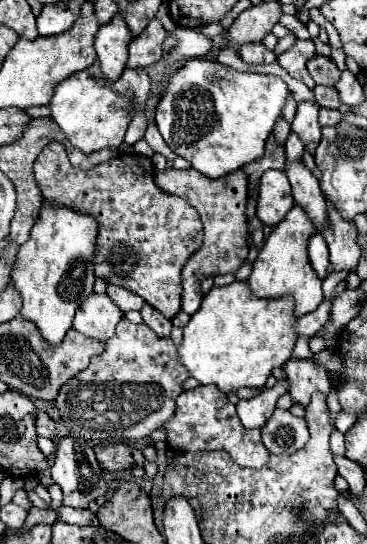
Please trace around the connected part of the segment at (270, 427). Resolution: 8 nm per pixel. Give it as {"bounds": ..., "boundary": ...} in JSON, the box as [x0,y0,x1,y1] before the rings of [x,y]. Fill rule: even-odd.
{"bounds":[261,409,309,455],"boundary":[[[275,409],[271,419],[261,429],[261,439],[269,453],[289,455],[301,449],[309,441],[307,423],[303,417],[295,417],[289,411]]]}

